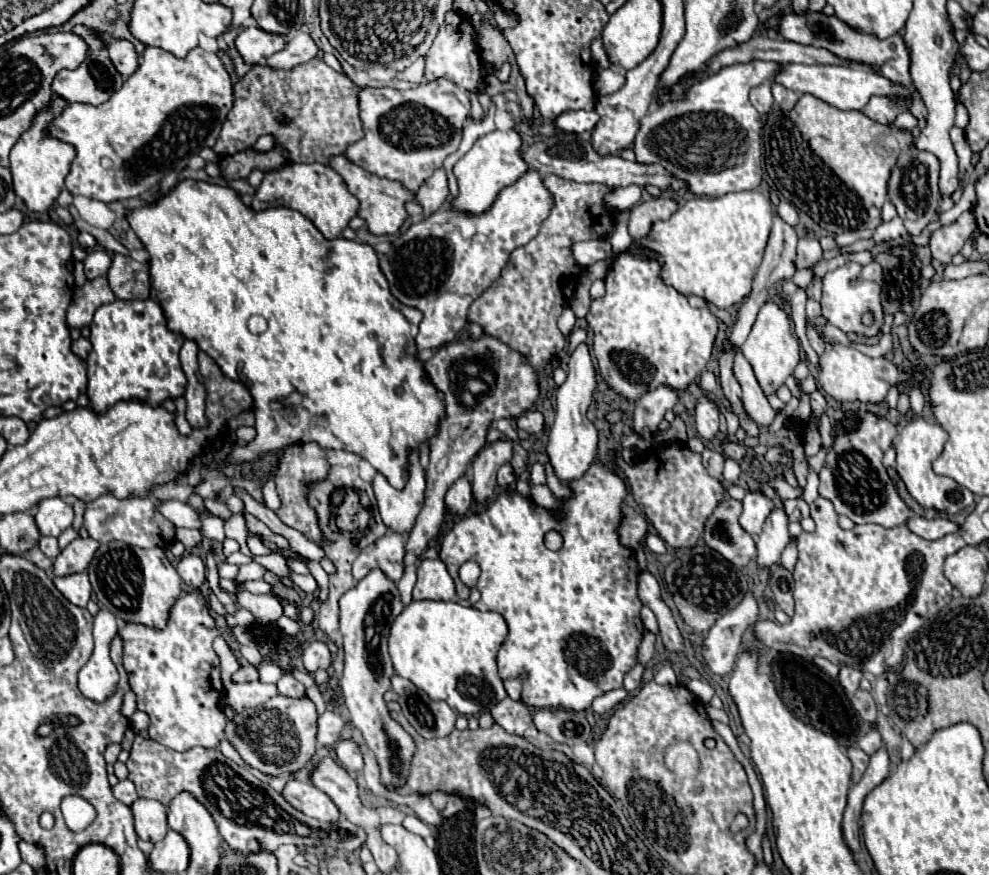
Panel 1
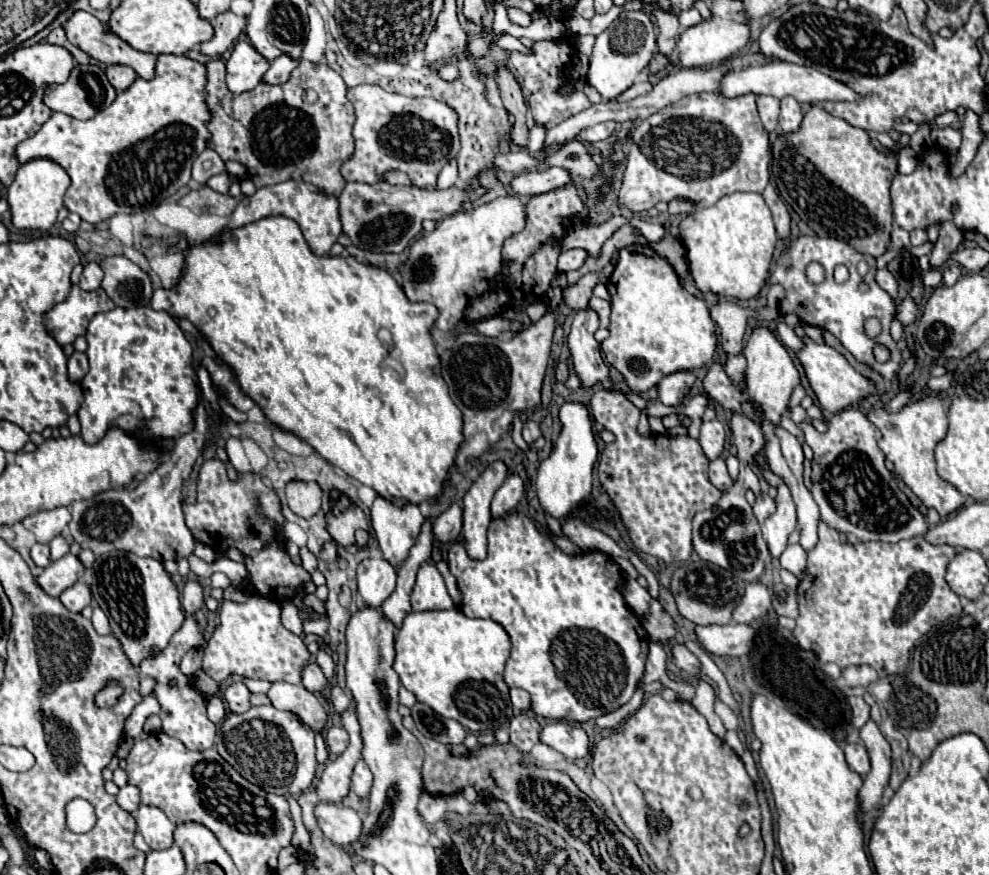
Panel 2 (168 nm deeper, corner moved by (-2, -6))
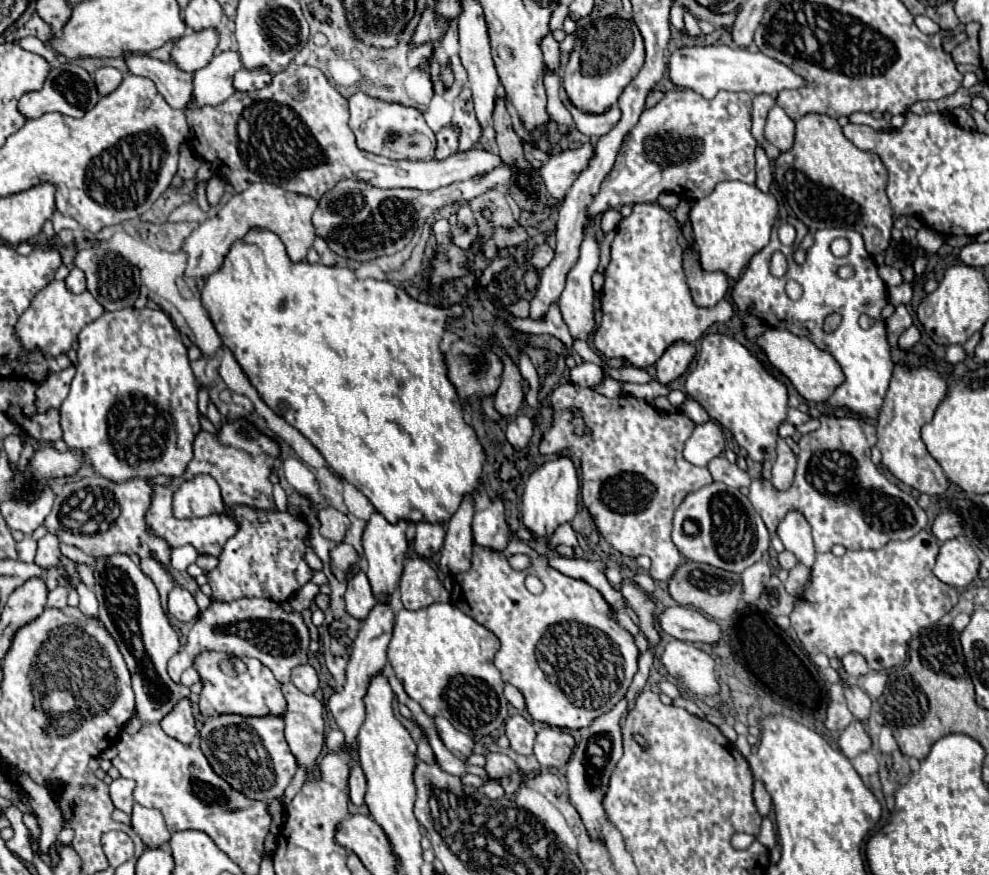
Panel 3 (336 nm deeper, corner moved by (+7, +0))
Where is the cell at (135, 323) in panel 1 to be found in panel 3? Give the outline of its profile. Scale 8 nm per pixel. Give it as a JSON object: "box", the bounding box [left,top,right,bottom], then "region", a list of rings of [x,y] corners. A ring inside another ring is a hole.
{"box":[61,308,199,482],"region":[[[123,308],[117,312],[103,312],[97,320],[87,324],[79,334],[79,350],[77,350],[77,374],[71,382],[71,392],[61,404],[61,428],[63,428],[63,440],[69,448],[83,448],[87,452],[87,462],[93,464],[95,472],[103,478],[111,478],[115,482],[125,482],[129,478],[153,478],[157,474],[165,476],[183,476],[189,460],[191,460],[191,444],[195,436],[199,434],[199,414],[197,414],[197,386],[195,376],[189,366],[187,348],[183,346],[179,338],[179,332],[175,330],[171,318],[159,310],[159,308]]]}

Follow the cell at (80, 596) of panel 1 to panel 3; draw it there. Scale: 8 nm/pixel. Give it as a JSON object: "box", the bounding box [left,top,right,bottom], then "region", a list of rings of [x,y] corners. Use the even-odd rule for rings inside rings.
{"box":[47,584,69,608],"region":[[[59,584],[55,590],[49,592],[47,606],[49,606],[49,608],[65,608],[65,606],[67,606],[67,596],[69,596],[69,588]]]}

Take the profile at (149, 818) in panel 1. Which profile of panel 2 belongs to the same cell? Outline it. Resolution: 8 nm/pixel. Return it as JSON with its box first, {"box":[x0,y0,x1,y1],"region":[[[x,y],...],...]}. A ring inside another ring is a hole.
{"box":[136,806,176,850],"region":[[[140,806],[136,812],[136,820],[138,820],[138,830],[142,832],[146,844],[152,850],[164,850],[174,844],[172,832],[176,824],[172,824],[162,810],[154,806]]]}

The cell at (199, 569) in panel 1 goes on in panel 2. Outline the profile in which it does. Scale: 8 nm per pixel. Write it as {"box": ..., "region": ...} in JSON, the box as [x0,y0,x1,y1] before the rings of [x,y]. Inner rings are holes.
{"box":[182,580,204,616],"region":[[[188,580],[184,590],[182,590],[182,608],[188,616],[194,616],[204,604],[204,596],[202,596],[202,586],[196,584],[194,580]]]}

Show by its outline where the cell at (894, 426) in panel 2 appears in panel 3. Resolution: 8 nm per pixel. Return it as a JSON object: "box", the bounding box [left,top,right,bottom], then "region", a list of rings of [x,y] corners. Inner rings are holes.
{"box":[877,366,949,496],"region":[[[895,366],[887,396],[877,416],[877,448],[883,454],[883,466],[895,478],[927,496],[943,496],[949,488],[941,466],[935,462],[935,458],[931,458],[921,440],[921,428],[933,420],[937,406],[945,400],[945,394],[947,384],[935,370],[925,366],[917,370]]]}

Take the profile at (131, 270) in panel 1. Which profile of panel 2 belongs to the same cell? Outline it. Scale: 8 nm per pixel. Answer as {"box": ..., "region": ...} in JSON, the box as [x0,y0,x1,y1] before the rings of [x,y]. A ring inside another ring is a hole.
{"box":[100,256,152,308],"region":[[[110,256],[100,260],[100,268],[104,270],[102,288],[116,306],[130,308],[150,304],[152,282],[140,266],[126,256]]]}

